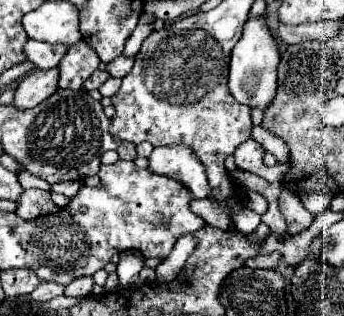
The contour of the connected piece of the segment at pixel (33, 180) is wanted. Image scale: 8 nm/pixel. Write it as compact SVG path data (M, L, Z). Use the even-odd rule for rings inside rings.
M18 165L18 181L24 189L30 189L30 187L36 187L36 189L44 189L44 191L50 191L50 185L48 181L32 175L24 165Z

